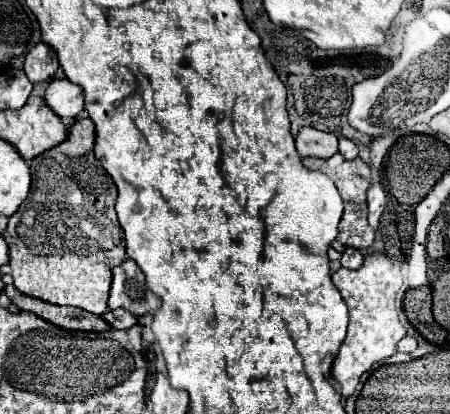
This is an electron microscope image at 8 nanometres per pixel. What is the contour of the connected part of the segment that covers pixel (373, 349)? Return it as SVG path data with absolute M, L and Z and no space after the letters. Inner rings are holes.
M368 253L360 269L352 271L340 267L332 275L332 281L350 309L348 335L334 359L332 377L342 385L342 395L350 397L362 373L394 355L398 341L406 335L406 327L400 323L396 311L396 293L402 287L402 273L398 263L390 261L384 253Z

